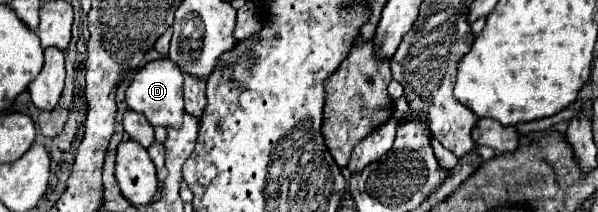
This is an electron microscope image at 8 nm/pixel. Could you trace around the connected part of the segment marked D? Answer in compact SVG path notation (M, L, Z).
M157 59L147 63L145 67L141 67L131 85L127 87L125 93L125 103L129 109L145 115L145 119L153 125L153 127L181 127L183 123L183 95L181 95L181 87L183 87L183 73L179 71L179 67L169 61L169 59Z

